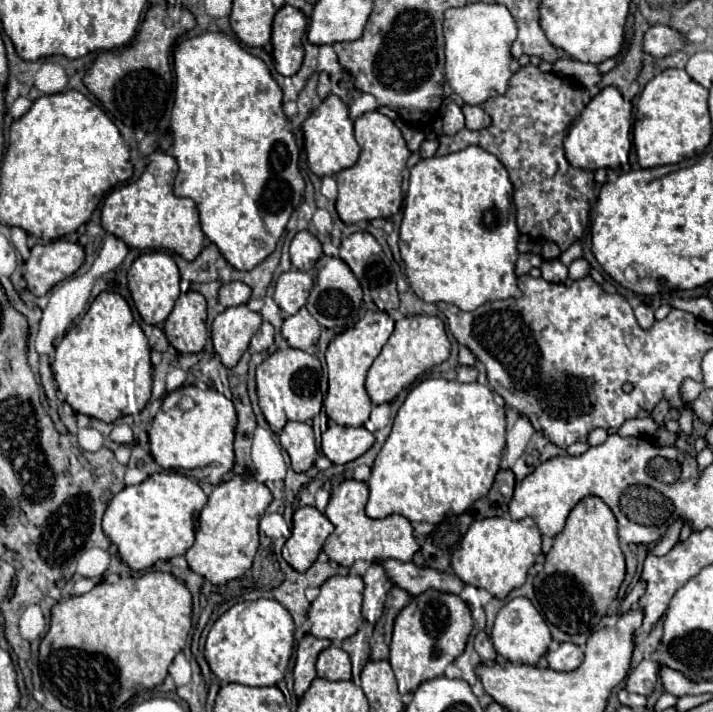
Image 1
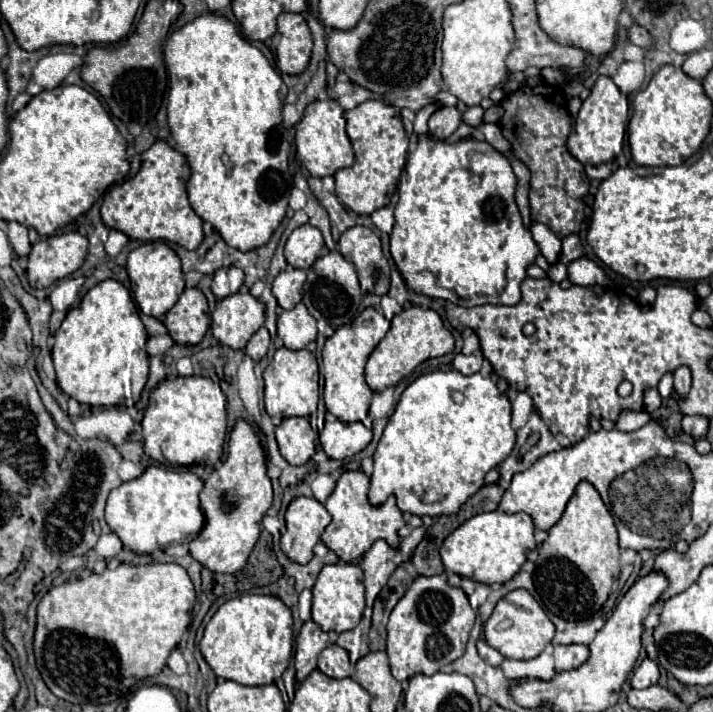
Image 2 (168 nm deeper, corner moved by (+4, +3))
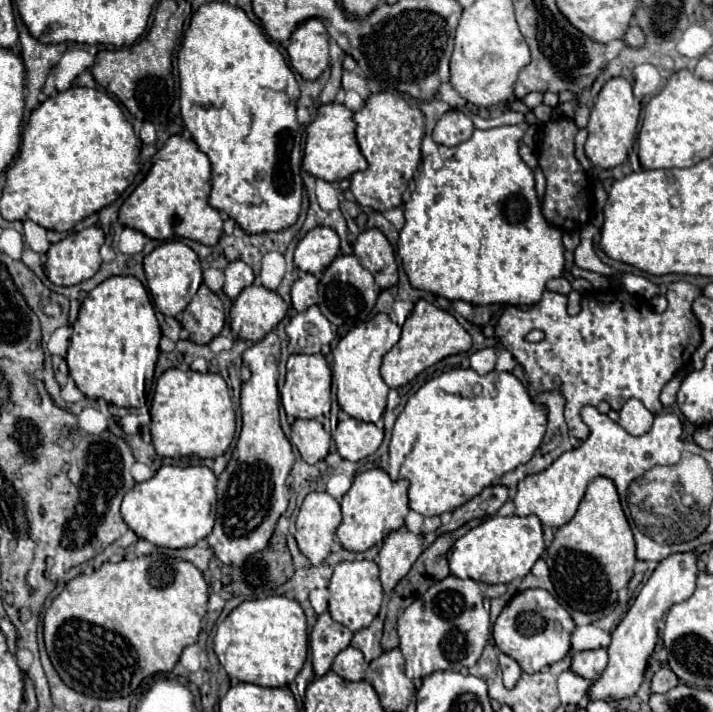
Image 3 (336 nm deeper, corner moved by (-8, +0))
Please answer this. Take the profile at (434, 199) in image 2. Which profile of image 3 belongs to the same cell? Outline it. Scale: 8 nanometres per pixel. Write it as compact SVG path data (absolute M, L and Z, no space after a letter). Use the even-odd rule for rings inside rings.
M518 123L518 125L504 125L504 127L496 127L496 129L486 129L486 131L480 131L476 129L474 135L456 145L456 147L444 147L440 145L440 157L444 161L442 169L436 169L430 165L430 161L422 161L422 169L418 173L418 179L416 179L416 187L410 195L410 200L403 205L403 212L405 217L404 229L400 231L400 239L397 244L397 255L401 260L402 267L406 269L408 273L408 279L412 283L414 289L424 289L424 291L430 291L438 297L446 297L450 301L456 301L456 299L462 299L462 301L468 301L472 305L494 305L494 303L510 303L510 305L534 305L540 301L542 293L544 293L544 287L546 287L546 281L552 279L552 277L560 277L562 275L562 269L564 269L564 245L562 245L562 235L560 235L560 229L556 227L550 227L538 207L538 197L536 197L536 189L534 189L534 173L532 169L520 159L518 155L518 147L520 147L520 141L526 133L526 125L524 123Z

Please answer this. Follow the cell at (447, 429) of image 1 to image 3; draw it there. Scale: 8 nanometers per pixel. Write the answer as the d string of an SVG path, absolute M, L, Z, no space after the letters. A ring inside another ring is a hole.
M452 369L442 373L440 377L430 379L428 383L424 383L416 395L412 395L404 407L404 411L398 415L393 431L392 441L390 441L390 469L388 475L392 481L400 481L400 479L408 479L410 487L408 487L408 499L410 499L410 509L414 509L420 515L432 517L432 515L442 515L442 513L452 513L454 509L462 507L464 503L468 503L472 497L480 495L484 487L494 485L504 473L516 469L518 465L524 465L532 459L534 451L538 449L542 437L546 431L546 411L544 407L538 407L530 395L526 393L524 385L512 375L512 373L498 373L498 371L490 371L488 375L478 375L472 369Z

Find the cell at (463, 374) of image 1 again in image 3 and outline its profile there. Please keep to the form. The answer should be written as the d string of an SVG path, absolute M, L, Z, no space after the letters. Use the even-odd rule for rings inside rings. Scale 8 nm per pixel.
M482 349L482 351L476 351L476 353L470 355L470 367L472 367L476 373L486 375L488 371L494 369L496 357L498 357L498 351L496 351L496 349Z

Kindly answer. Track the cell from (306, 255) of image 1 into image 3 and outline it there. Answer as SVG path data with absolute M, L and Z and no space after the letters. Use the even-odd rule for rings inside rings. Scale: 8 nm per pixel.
M316 227L304 235L294 251L294 263L306 273L322 273L338 255L340 239L330 227Z

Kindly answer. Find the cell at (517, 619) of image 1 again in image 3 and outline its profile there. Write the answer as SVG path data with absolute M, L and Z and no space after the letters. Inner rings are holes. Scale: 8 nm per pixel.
M526 589L518 593L500 613L492 627L492 637L496 647L510 655L526 673L536 673L546 665L560 661L570 651L570 633L574 631L574 621L568 611L546 591L546 589Z

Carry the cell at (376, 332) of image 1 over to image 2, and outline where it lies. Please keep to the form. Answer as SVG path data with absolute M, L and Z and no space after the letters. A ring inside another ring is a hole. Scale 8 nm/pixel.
M366 308L352 324L346 324L334 332L332 338L326 340L322 349L322 365L324 367L324 402L328 412L332 412L342 422L360 422L368 416L372 390L364 380L364 366L370 352L378 346L378 342L386 336L390 322L374 308Z

